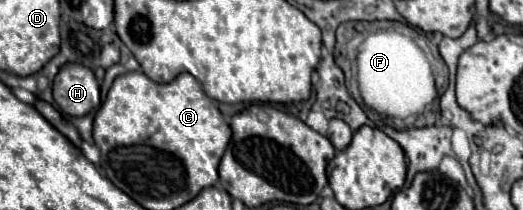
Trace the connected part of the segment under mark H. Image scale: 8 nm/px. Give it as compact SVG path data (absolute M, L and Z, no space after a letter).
M68 63L54 79L54 101L68 117L84 117L100 105L100 87L88 67Z

